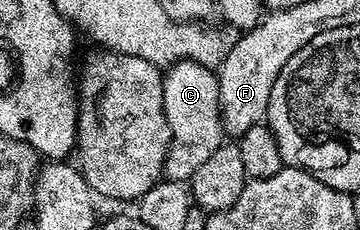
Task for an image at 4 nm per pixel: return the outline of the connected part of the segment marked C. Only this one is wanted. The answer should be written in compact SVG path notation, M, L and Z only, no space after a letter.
M179 60L169 65L162 77L162 113L168 118L170 127L165 179L189 181L224 140L217 75L209 67L191 60Z

